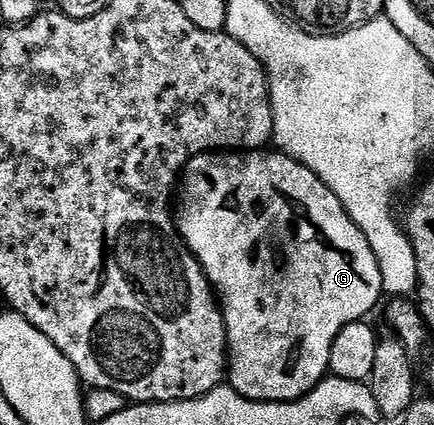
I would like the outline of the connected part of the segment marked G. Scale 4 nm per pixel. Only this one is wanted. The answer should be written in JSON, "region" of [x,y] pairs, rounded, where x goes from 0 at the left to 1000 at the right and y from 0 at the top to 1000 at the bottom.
{"region":[[[495,353],[488,358],[465,358],[452,372],[442,372],[429,386],[429,393],[422,395],[415,416],[415,461],[417,452],[419,473],[412,480],[408,473],[406,480],[406,534],[417,572],[438,586],[438,595],[456,609],[456,621],[470,635],[470,645],[484,656],[484,675],[493,680],[500,713],[512,729],[512,746],[521,760],[528,911],[541,913],[562,936],[599,941],[618,951],[657,951],[707,932],[740,894],[753,892],[760,875],[760,826],[765,824],[765,805],[774,805],[774,786],[783,786],[783,776],[793,776],[793,767],[841,755],[846,751],[843,741],[869,720],[871,704],[882,704],[885,689],[880,685],[880,656],[876,654],[876,626],[866,616],[866,598],[857,598],[857,579],[848,579],[848,560],[839,560],[839,551],[829,551],[820,522],[811,522],[811,513],[802,513],[793,485],[783,485],[783,466],[774,466],[774,456],[765,456],[765,447],[756,447],[756,438],[747,438],[747,428],[737,428],[737,419],[728,419],[728,409],[719,409],[719,400],[710,400],[691,381],[664,372],[652,358],[638,353]]]}

